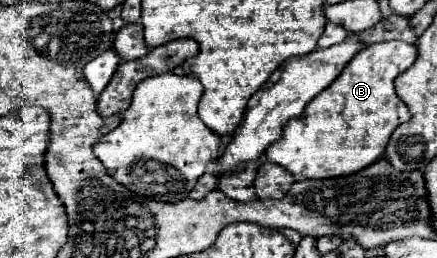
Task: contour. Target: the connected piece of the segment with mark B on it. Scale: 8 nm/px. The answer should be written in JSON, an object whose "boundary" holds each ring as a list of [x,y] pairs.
{"boundary":[[[404,41],[376,43],[358,51],[334,83],[308,103],[304,117],[286,123],[282,139],[266,149],[266,159],[304,179],[350,175],[380,159],[392,131],[410,119],[408,107],[394,91],[394,79],[416,61],[416,55],[416,45]]]}

